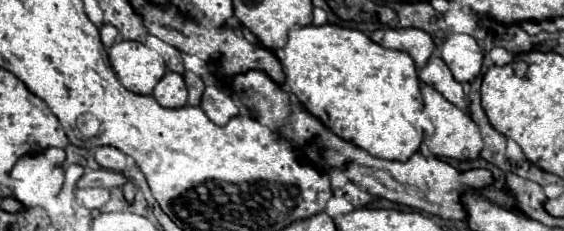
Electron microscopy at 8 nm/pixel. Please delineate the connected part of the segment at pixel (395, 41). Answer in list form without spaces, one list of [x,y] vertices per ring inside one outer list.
[[[382,27],[372,33],[372,41],[388,49],[406,51],[418,67],[422,67],[434,51],[432,37],[416,27]]]

